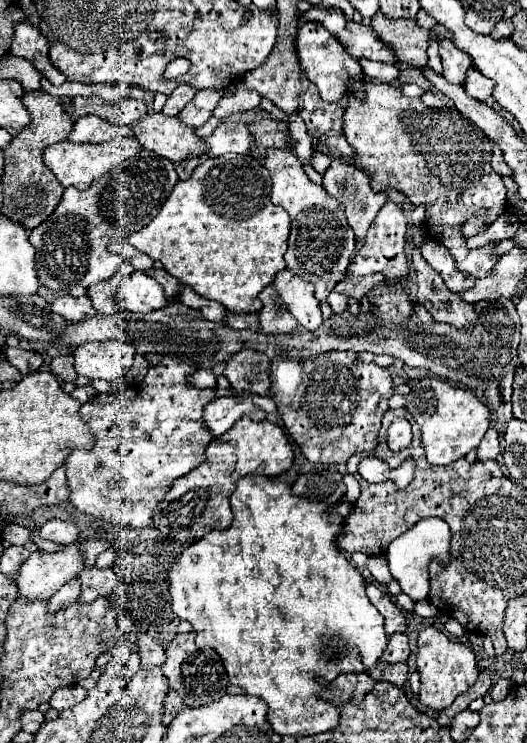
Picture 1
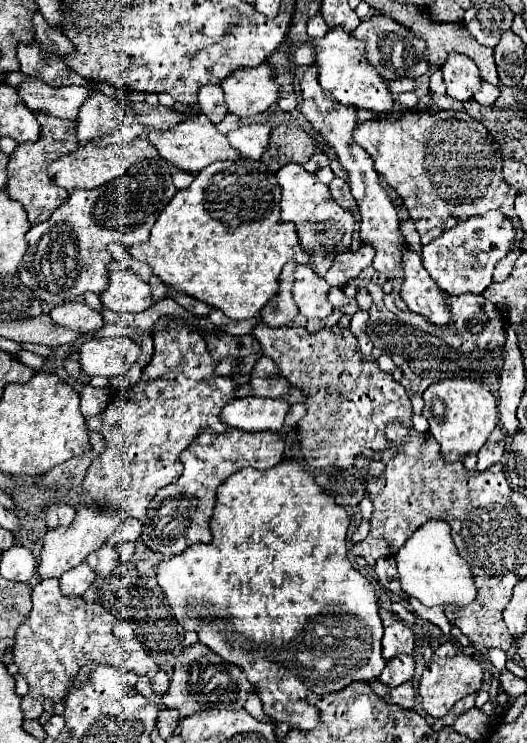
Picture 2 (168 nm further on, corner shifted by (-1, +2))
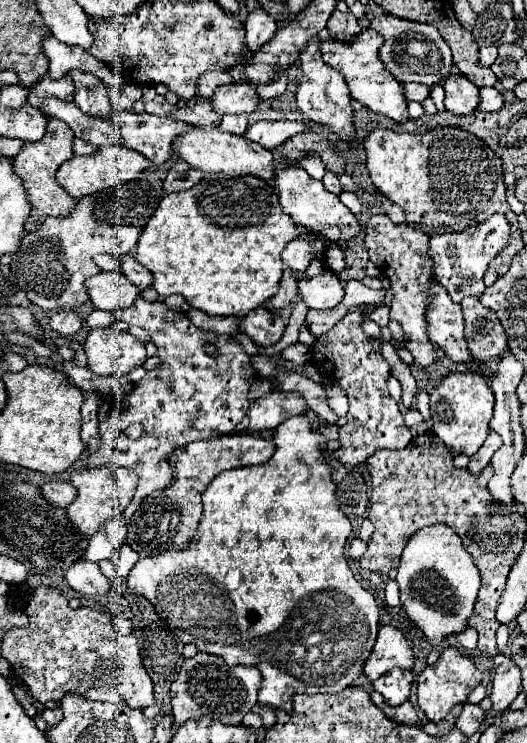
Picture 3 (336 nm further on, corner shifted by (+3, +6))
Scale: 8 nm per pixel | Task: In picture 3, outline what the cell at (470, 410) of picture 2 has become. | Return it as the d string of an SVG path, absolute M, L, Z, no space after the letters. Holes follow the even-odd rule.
M476 371L450 373L440 381L440 385L430 395L430 413L432 413L432 431L444 441L444 445L454 453L474 455L486 435L490 433L490 419L494 409L494 393L486 379Z

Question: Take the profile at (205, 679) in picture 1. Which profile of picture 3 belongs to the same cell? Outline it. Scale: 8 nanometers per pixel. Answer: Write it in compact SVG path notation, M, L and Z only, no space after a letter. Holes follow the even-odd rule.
M198 653L192 659L186 659L178 677L170 685L172 697L172 715L176 723L186 723L190 719L212 717L224 725L242 723L242 717L250 713L250 709L258 703L258 687L262 683L262 675L256 667L236 665L228 667L226 661L218 655Z

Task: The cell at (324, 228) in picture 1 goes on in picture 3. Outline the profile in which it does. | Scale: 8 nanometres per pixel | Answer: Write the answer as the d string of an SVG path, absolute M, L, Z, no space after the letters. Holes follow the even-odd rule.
M288 167L288 169L280 171L274 177L274 183L280 191L280 205L286 211L286 215L290 215L296 225L302 225L308 231L314 231L314 235L328 239L332 243L342 243L342 241L354 239L362 231L358 219L350 213L350 209L346 205L342 205L340 197L326 191L322 181L312 179L300 167Z

